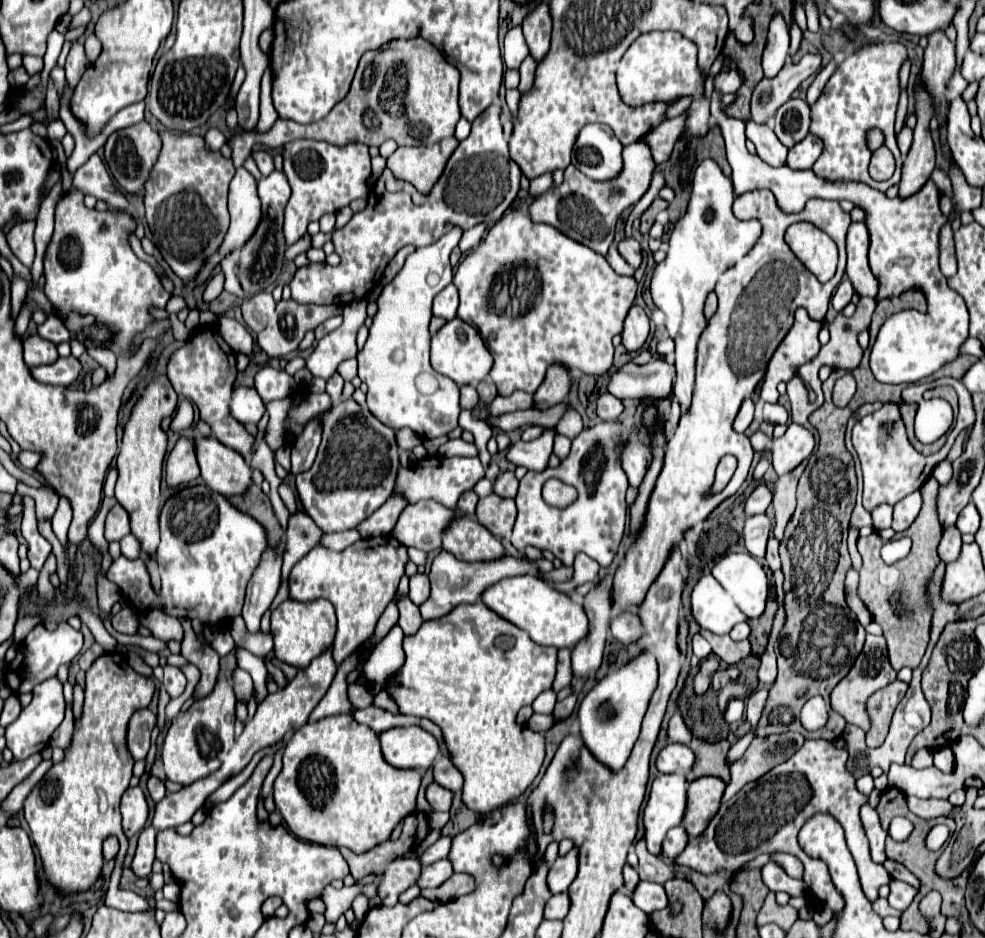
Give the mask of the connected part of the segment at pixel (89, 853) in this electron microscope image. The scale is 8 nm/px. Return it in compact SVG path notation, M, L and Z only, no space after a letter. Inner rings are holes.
M101 654L87 670L83 718L75 728L73 746L65 752L65 760L53 764L25 798L23 812L31 828L31 838L39 848L45 880L63 896L81 894L101 878L101 846L105 838L116 836L120 846L129 845L119 812L119 802L129 788L133 770L125 732L133 712L147 708L153 692L153 680L137 674L123 654Z

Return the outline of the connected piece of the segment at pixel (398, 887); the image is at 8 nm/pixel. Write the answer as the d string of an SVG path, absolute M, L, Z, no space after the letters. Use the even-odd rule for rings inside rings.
M401 858L393 860L385 870L385 880L379 882L379 896L385 898L391 892L405 892L409 886L417 884L421 876L421 860L419 858Z

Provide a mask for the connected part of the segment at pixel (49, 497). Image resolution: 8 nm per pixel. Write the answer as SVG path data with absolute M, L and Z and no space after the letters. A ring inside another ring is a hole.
M19 481L19 494L27 494L27 496L31 496L35 500L37 518L51 518L53 516L59 496L55 494L55 490L51 486L45 484L41 488L31 488L31 486Z

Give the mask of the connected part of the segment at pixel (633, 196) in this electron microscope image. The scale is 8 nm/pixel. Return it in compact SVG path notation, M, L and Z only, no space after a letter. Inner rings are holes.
M635 142L635 144L625 146L623 160L625 160L623 174L609 184L589 180L571 164L565 170L565 182L561 186L553 186L549 192L537 196L535 202L531 204L533 222L549 224L549 226L557 228L559 232L563 232L565 236L573 238L575 242L605 256L609 246L613 244L617 218L621 216L621 212L625 208L637 204L641 200L641 196L649 190L651 176L655 170L655 160L651 156L651 148L647 142Z

